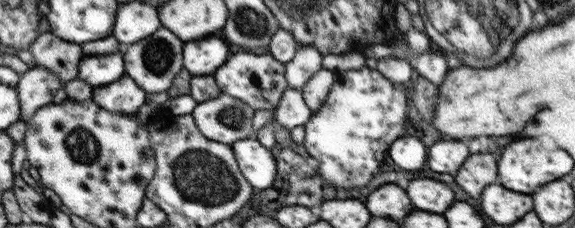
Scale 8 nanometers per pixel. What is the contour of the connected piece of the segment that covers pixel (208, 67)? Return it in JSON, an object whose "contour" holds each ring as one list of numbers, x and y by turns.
{"contour":[[200,39,184,45,184,67,192,76,213,76,230,55,229,45,222,39]]}

